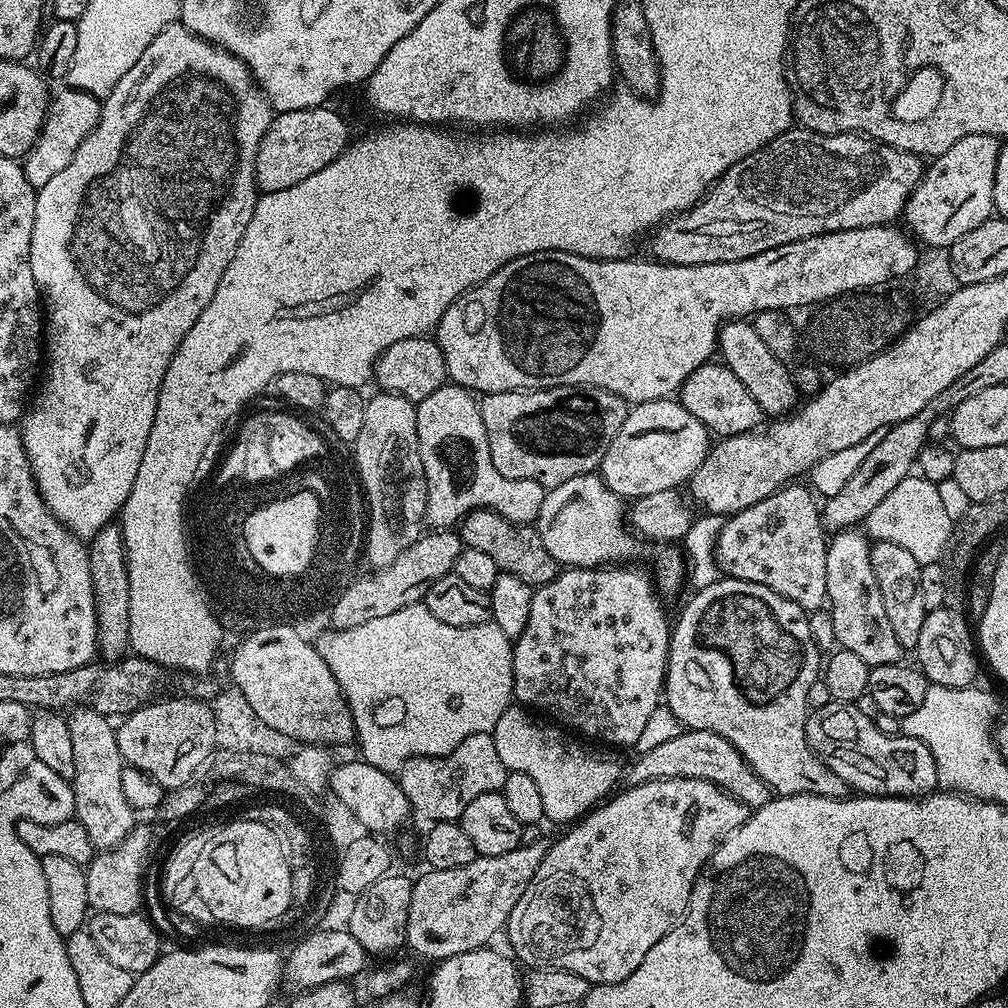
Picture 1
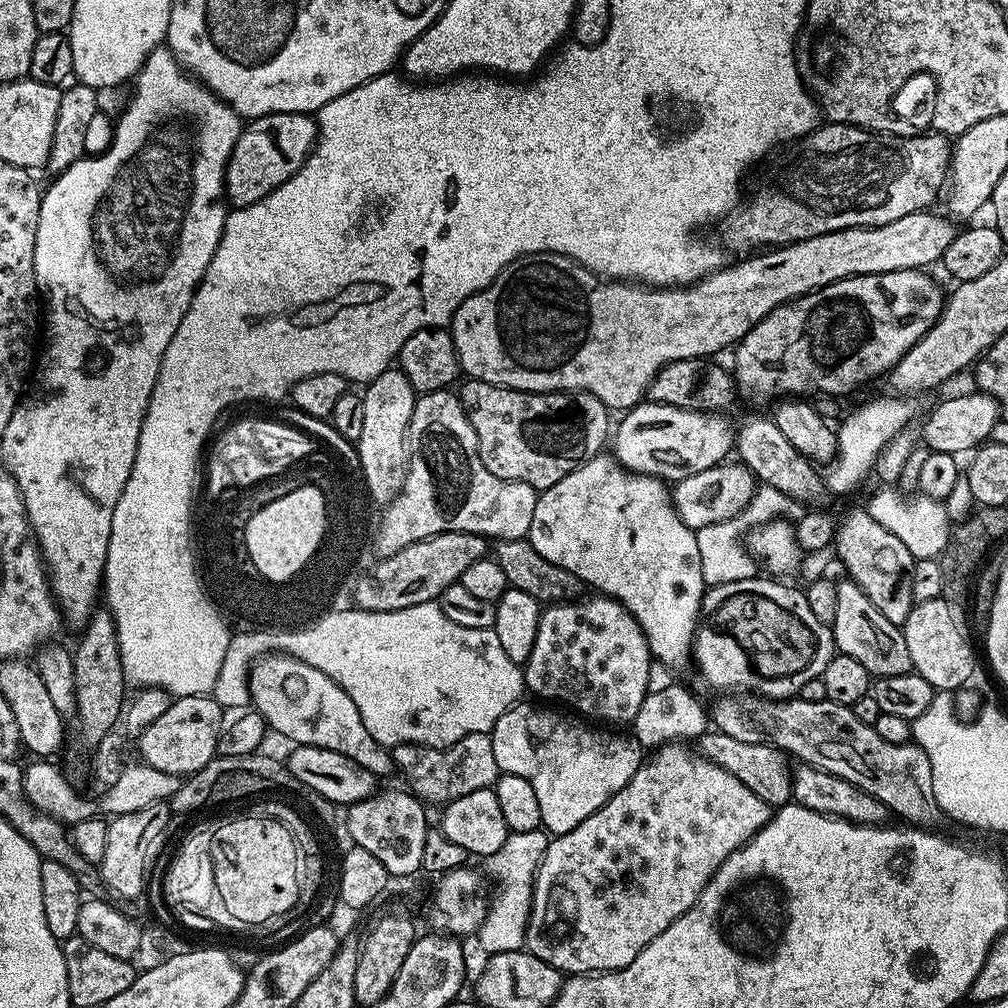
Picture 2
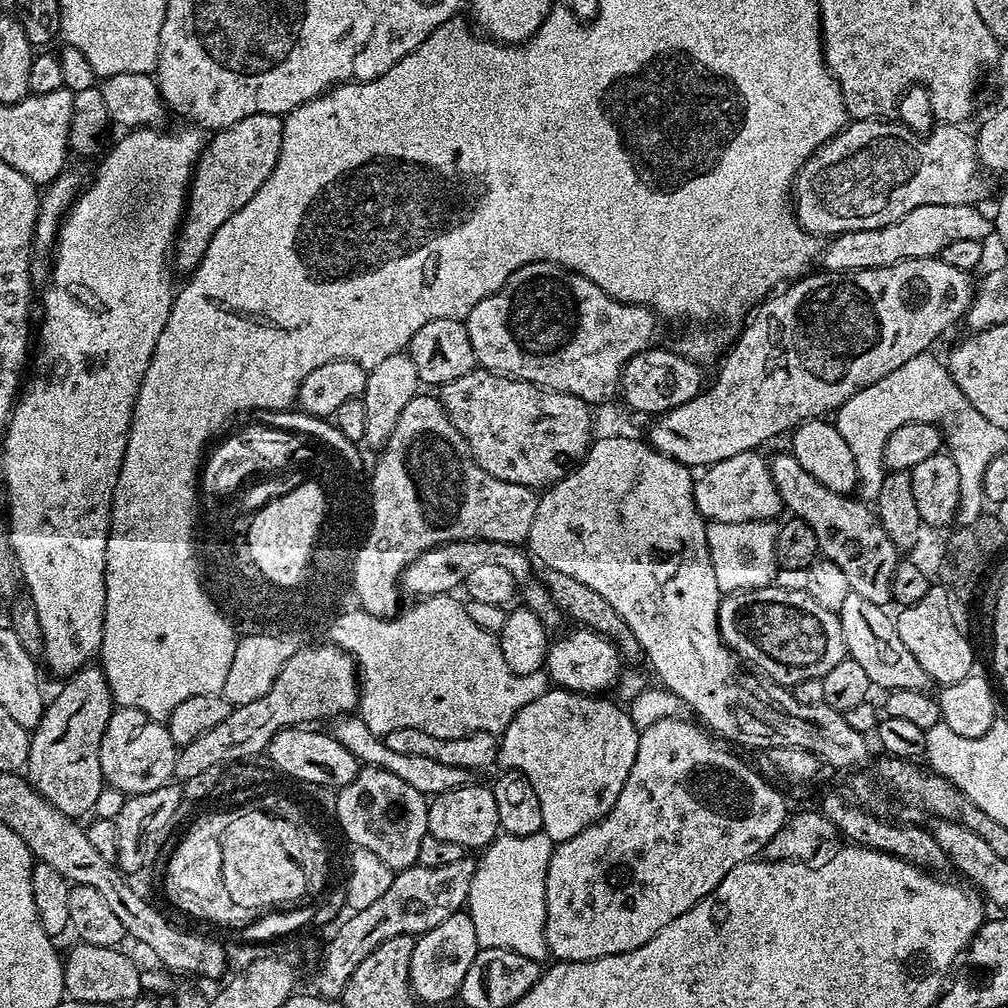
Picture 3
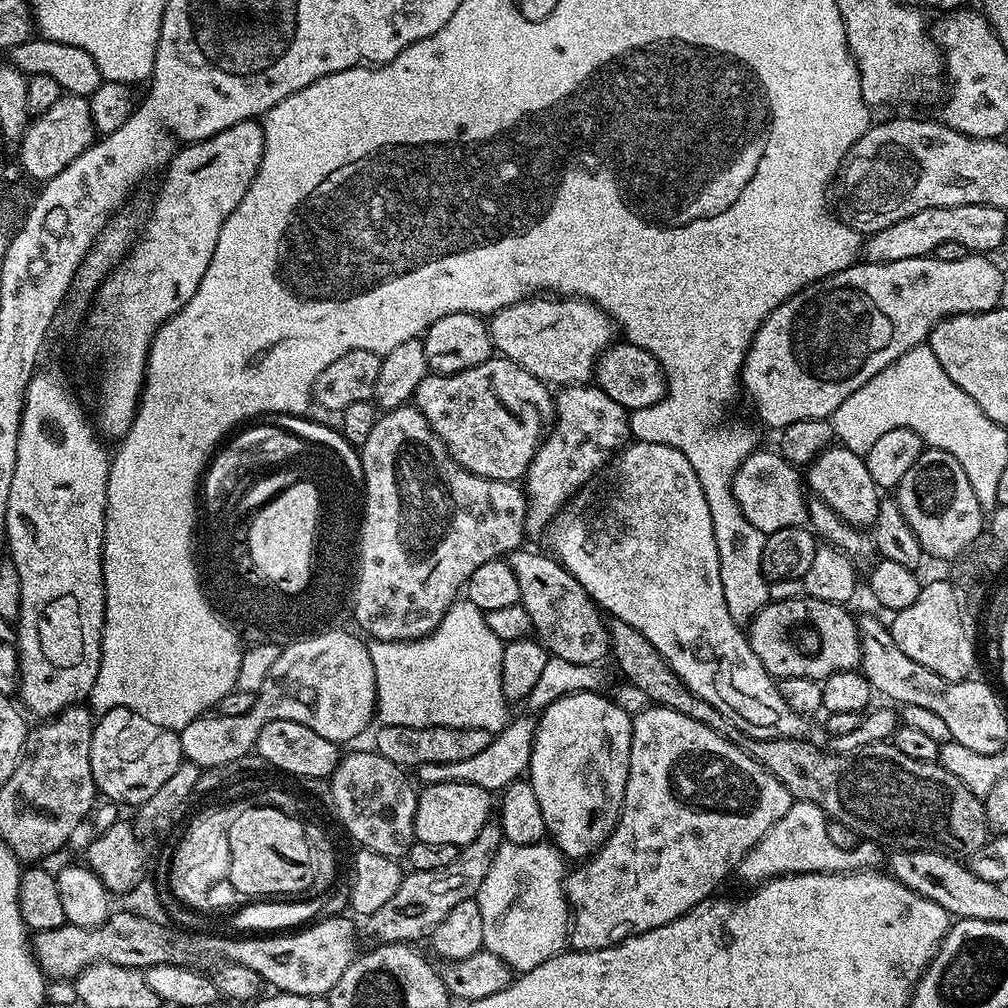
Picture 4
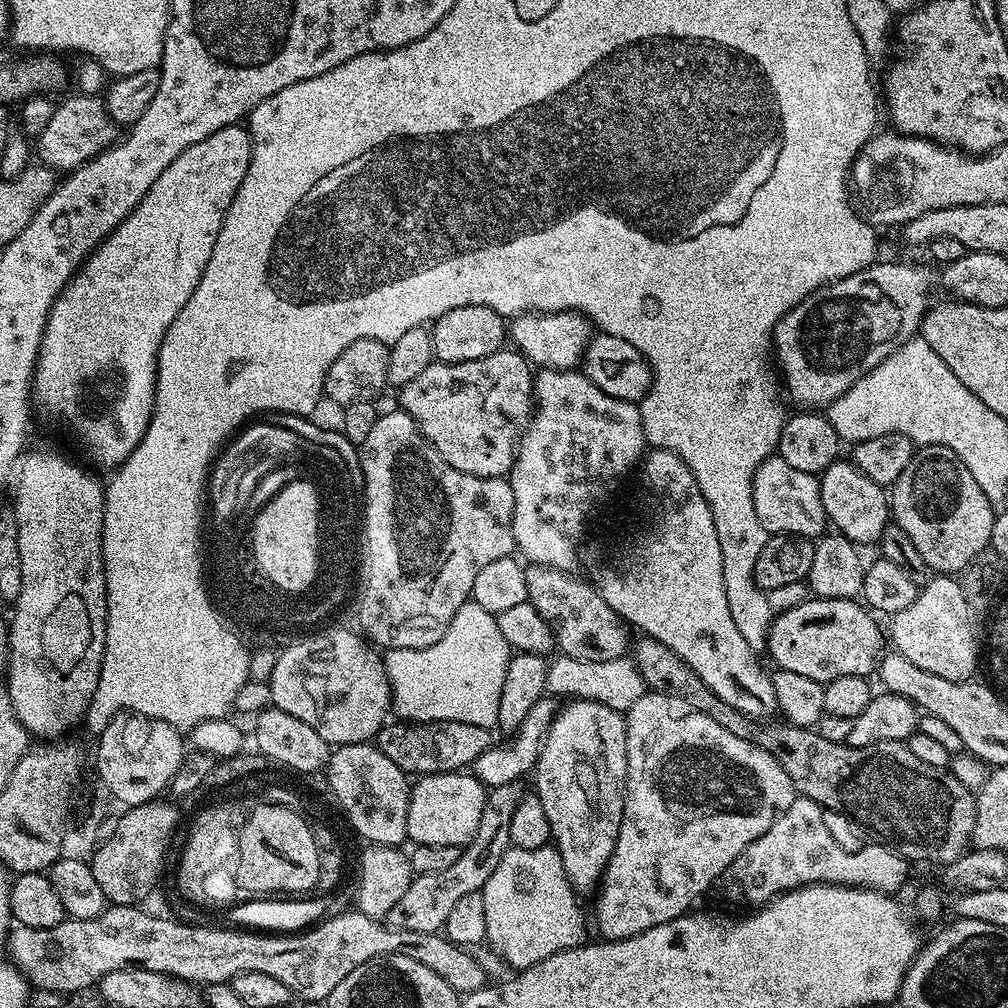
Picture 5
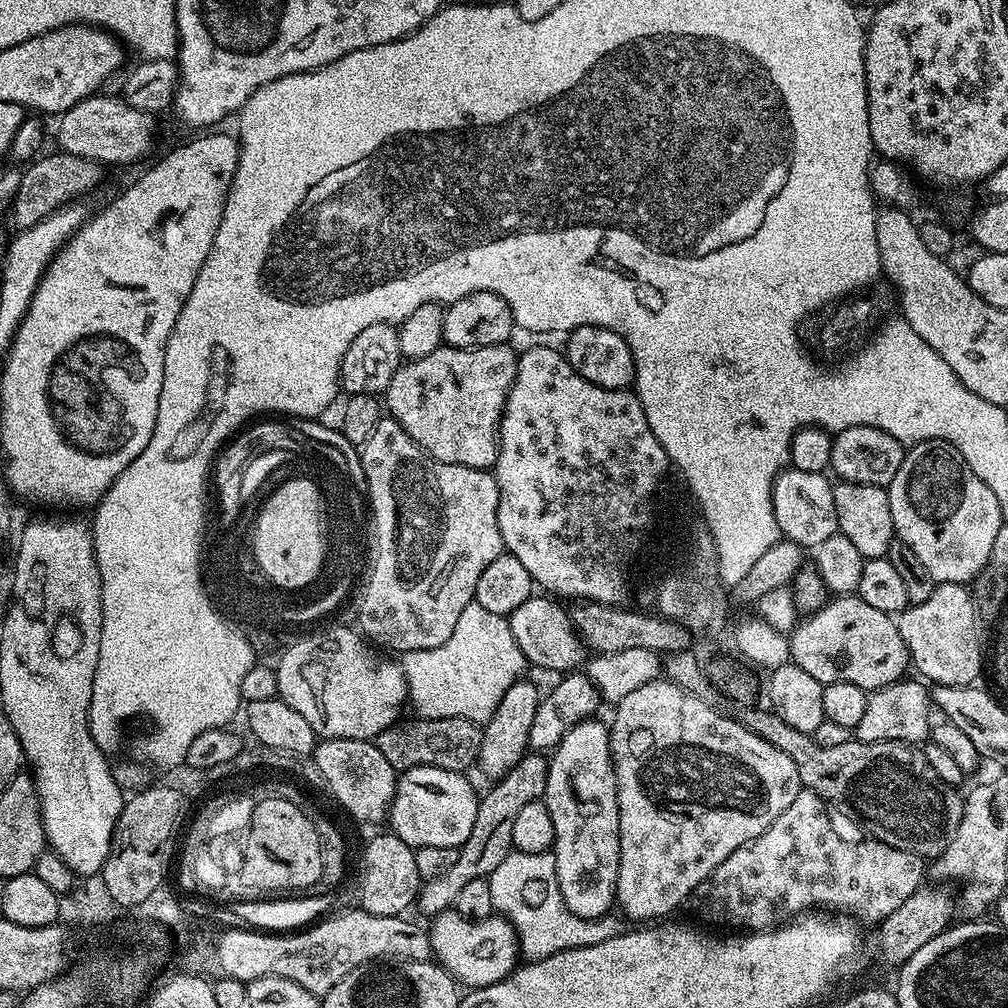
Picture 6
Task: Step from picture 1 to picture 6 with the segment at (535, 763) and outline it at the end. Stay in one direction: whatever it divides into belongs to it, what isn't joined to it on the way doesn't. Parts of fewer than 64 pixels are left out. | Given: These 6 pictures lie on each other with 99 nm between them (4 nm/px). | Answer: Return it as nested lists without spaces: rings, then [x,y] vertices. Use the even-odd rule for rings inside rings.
[[[589,718],[583,720],[581,724],[576,724],[560,739],[559,744],[551,749],[550,759],[548,760],[546,790],[542,797],[546,810],[550,810],[550,819],[554,821],[554,842],[552,843],[551,851],[554,853],[556,861],[556,873],[558,874],[558,882],[562,890],[562,898],[566,902],[566,906],[570,906],[570,910],[584,920],[597,920],[599,916],[609,915],[613,911],[611,908],[614,908],[616,904],[616,878],[620,871],[618,840],[614,835],[614,826],[620,823],[620,811],[618,810],[618,798],[616,797],[616,766],[612,762],[612,742],[609,725],[607,723],[599,724],[598,721],[599,719]]]

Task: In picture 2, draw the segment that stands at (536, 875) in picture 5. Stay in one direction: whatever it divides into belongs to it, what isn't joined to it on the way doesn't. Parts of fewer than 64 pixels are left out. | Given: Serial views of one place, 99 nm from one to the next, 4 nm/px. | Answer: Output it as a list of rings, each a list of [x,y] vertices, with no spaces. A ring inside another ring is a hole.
[[[540,828],[525,832],[509,832],[506,842],[502,842],[502,847],[495,854],[486,857],[489,874],[500,880],[500,893],[493,900],[491,897],[483,913],[484,921],[478,939],[485,948],[485,953],[518,952],[524,948],[528,912],[532,908],[532,883],[536,881],[536,871],[544,857],[544,851],[548,848],[549,839],[549,833]]]

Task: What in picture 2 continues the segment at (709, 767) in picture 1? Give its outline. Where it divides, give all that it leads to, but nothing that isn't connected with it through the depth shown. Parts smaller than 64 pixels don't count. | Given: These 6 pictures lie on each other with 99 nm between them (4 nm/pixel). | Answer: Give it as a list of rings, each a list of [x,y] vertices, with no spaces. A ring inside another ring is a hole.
[[[709,730],[698,741],[699,755],[714,762],[726,770],[726,774],[734,774],[742,786],[750,786],[762,802],[771,804],[773,809],[783,808],[792,800],[792,774],[793,769],[788,768],[789,761],[785,753],[768,742],[738,742],[738,738],[730,738],[730,734],[719,730]]]

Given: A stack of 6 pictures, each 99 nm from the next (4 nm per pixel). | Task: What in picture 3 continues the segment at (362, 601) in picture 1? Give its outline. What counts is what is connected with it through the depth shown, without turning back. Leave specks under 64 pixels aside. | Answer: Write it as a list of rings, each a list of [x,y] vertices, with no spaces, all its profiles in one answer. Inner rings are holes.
[[[459,540],[426,550],[418,558],[414,558],[414,562],[410,562],[400,575],[398,584],[407,595],[409,592],[410,595],[416,596],[412,598],[452,594],[457,591],[455,588],[459,589],[463,586],[470,575],[470,570],[487,564],[502,566],[505,570],[510,570],[510,574],[514,574],[517,582],[524,582],[532,576],[534,560],[519,544],[507,544],[493,540]]]

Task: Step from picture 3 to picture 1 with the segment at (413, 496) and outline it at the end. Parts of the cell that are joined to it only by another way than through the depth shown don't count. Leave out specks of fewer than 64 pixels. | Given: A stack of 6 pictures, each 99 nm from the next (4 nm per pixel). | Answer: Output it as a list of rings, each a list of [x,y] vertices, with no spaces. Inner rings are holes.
[[[451,382],[444,383],[430,394],[430,398],[416,404],[416,425],[428,483],[424,515],[433,529],[451,529],[480,508],[489,508],[515,524],[536,521],[546,489],[538,482],[502,478],[502,474],[494,470],[494,458],[490,458],[490,442],[480,413],[480,400],[469,389]]]

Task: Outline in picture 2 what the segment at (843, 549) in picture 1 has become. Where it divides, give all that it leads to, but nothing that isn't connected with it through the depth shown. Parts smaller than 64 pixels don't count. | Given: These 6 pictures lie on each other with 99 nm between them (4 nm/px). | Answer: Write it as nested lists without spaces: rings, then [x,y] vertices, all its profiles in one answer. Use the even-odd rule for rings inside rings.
[[[837,579],[835,585],[838,611],[834,614],[834,622],[830,625],[835,651],[841,656],[849,656],[862,662],[862,666],[866,666],[866,670],[873,677],[893,676],[913,671],[910,650],[906,650],[906,638],[901,625],[886,622],[886,618],[878,614],[874,602],[866,598],[864,591],[853,580]]]

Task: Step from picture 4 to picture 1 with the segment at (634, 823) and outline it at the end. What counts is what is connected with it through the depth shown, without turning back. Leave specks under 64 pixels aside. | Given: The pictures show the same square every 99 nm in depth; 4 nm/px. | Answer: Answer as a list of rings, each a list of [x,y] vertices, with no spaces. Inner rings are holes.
[[[698,778],[647,780],[641,784],[625,787],[625,789],[625,792],[617,791],[611,798],[593,808],[579,822],[573,823],[565,831],[569,832],[561,840],[553,839],[549,843],[546,858],[542,858],[542,866],[538,866],[538,870],[534,870],[534,878],[530,878],[530,886],[526,886],[526,894],[522,898],[518,898],[506,925],[506,937],[508,936],[508,944],[512,947],[511,955],[521,965],[528,964],[529,969],[570,970],[570,974],[578,974],[578,978],[586,978],[589,985],[617,984],[630,978],[630,974],[634,974],[634,970],[638,970],[638,966],[642,966],[642,958],[646,958],[646,954],[650,954],[650,949],[656,943],[662,942],[662,938],[667,932],[684,919],[692,887],[700,876],[700,871],[704,869],[704,863],[712,857],[714,850],[718,850],[718,846],[727,836],[734,834],[734,830],[738,830],[738,826],[745,824],[750,815],[749,808],[741,800],[735,800],[731,794],[723,792],[718,786]]]

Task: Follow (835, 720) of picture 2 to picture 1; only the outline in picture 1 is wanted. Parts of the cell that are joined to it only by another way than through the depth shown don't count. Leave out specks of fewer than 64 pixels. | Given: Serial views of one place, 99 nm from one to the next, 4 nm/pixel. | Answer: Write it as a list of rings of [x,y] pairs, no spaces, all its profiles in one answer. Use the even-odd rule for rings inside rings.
[[[833,702],[815,709],[808,717],[806,738],[814,754],[857,793],[915,798],[937,791],[938,770],[931,750],[918,738],[882,734],[876,721],[852,704]]]

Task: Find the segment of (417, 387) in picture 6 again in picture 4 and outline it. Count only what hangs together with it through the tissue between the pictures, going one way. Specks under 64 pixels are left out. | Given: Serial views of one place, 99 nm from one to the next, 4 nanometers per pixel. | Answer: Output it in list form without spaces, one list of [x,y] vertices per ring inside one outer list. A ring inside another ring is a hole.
[[[493,358],[482,362],[478,366],[470,366],[466,370],[455,372],[454,374],[429,374],[425,376],[416,391],[414,407],[424,415],[426,422],[430,422],[434,434],[438,434],[440,441],[448,448],[448,453],[452,455],[456,463],[461,464],[467,472],[473,472],[482,478],[490,478],[491,480],[511,480],[516,482],[521,478],[527,477],[530,462],[534,458],[534,454],[540,449],[540,441],[544,439],[554,419],[554,392],[544,381],[534,378],[534,374],[530,374],[530,370],[518,366],[514,361],[503,358]]]

